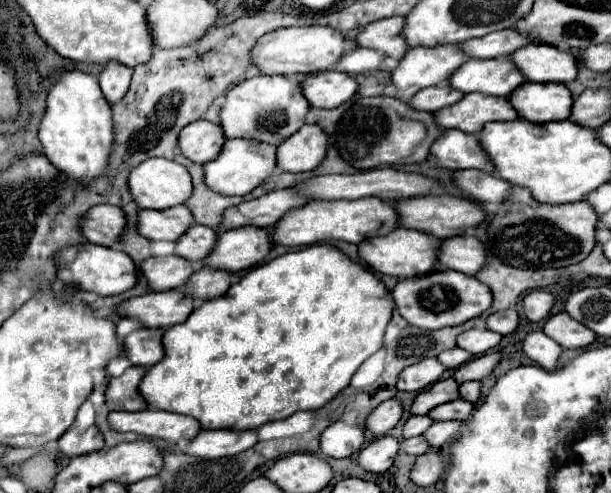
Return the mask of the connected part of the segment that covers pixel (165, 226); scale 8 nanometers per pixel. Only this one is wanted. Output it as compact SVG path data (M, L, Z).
M172 206L164 210L138 210L136 232L148 240L172 240L180 238L186 228L192 226L192 214L186 206Z

